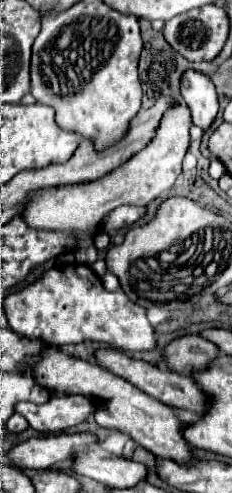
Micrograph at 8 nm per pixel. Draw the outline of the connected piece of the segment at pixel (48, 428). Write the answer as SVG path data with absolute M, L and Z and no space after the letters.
M61 395L53 397L45 405L21 403L17 413L21 413L29 425L41 433L59 433L83 423L89 415L99 409L99 403L83 395Z

